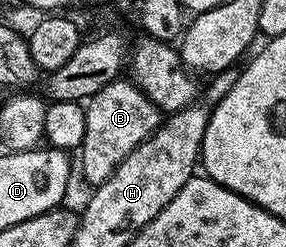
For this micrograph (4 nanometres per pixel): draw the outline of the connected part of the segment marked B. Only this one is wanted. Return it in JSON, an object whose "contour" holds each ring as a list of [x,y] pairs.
{"contour":[[[120,78],[109,82],[99,93],[86,101],[85,138],[77,156],[77,168],[83,171],[91,186],[98,186],[111,177],[113,170],[145,138],[159,129],[161,113],[157,105],[130,79]]]}

